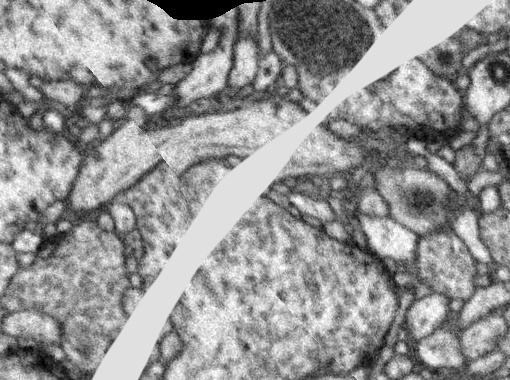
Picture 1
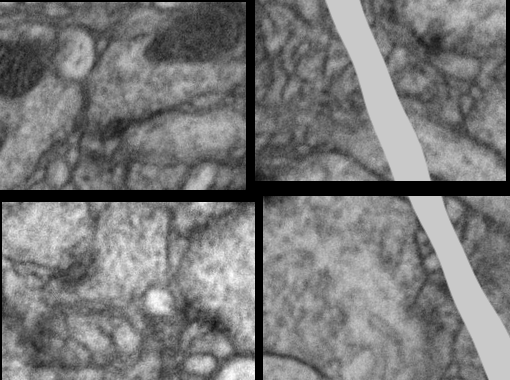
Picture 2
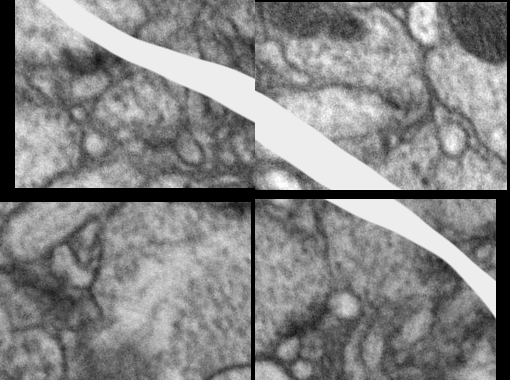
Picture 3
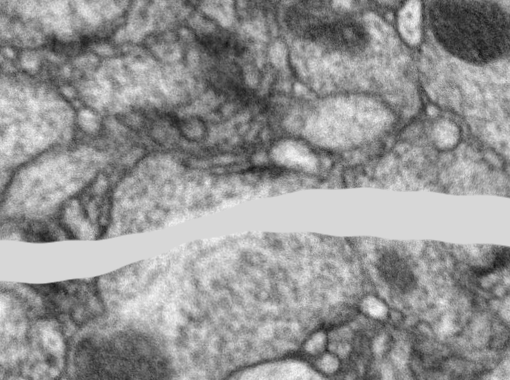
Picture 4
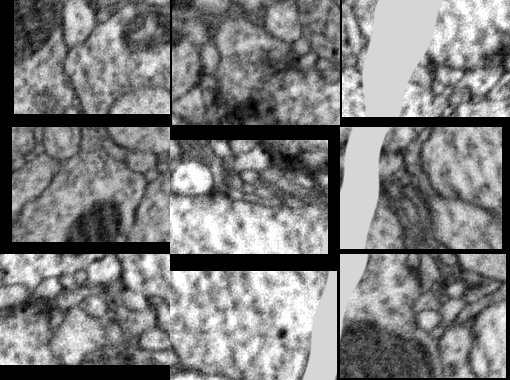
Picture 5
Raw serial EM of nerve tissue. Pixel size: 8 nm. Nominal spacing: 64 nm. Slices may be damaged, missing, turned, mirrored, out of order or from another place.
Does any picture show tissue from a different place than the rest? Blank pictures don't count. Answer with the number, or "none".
none

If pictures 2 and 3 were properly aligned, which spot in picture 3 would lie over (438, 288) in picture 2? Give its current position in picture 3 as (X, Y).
(79, 304)

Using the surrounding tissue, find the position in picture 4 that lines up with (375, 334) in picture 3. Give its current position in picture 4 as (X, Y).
(402, 335)

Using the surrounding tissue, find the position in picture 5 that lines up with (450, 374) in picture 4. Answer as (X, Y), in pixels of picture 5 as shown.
(15, 325)

